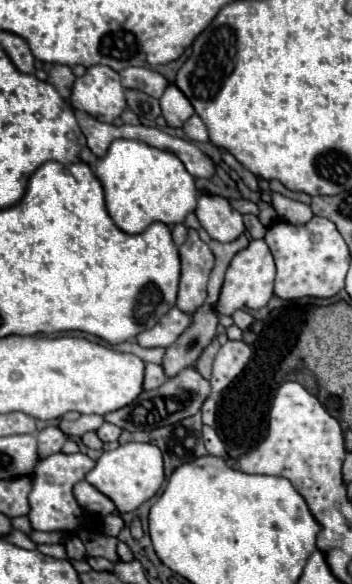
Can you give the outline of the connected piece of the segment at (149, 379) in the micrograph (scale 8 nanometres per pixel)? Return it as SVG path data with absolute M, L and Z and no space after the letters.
M146 364L146 376L144 376L144 390L152 390L158 388L160 384L164 384L168 380L168 376L164 374L164 368L160 364Z

